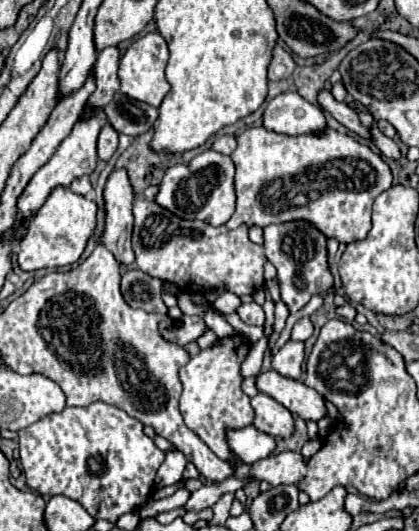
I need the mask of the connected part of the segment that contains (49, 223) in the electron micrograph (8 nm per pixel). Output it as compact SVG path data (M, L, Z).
M55 187L49 193L43 207L27 223L27 231L19 241L17 265L23 271L37 271L43 267L55 269L61 265L75 263L81 257L87 245L87 239L95 229L95 223L97 223L95 215L97 215L95 201L73 193L69 187Z

